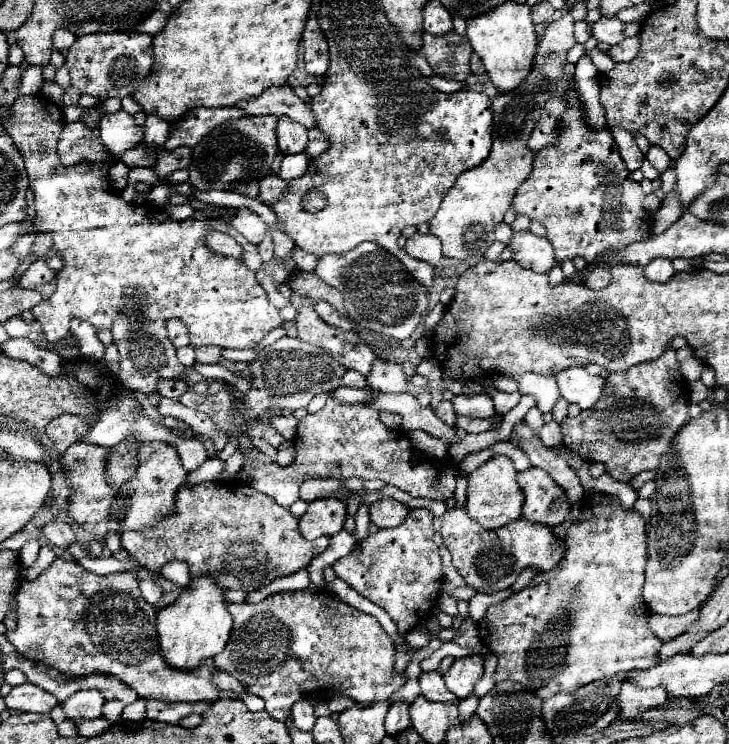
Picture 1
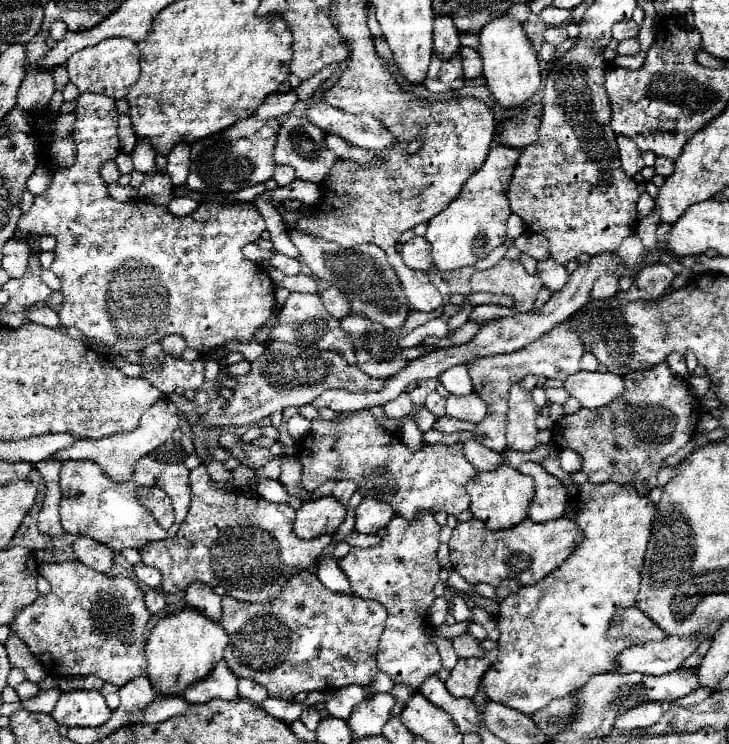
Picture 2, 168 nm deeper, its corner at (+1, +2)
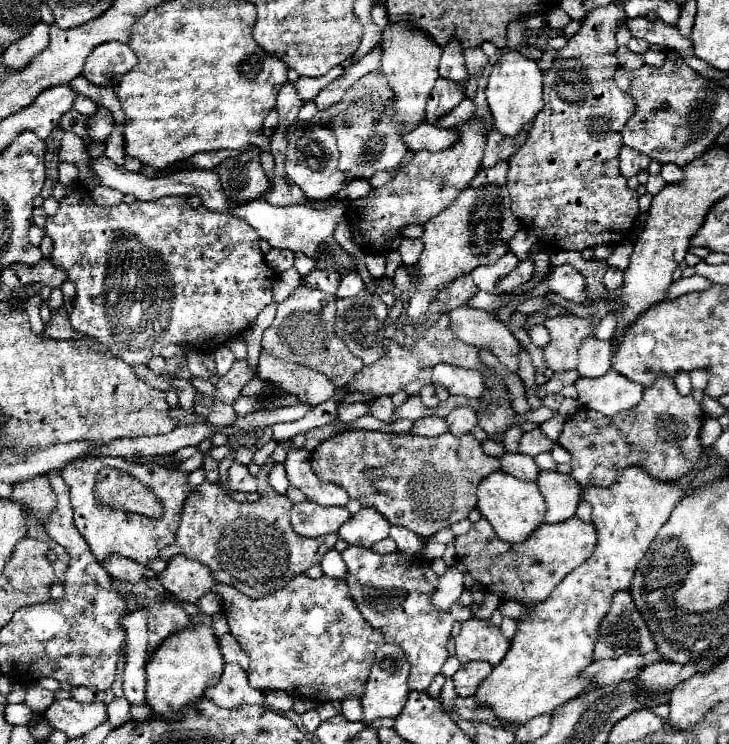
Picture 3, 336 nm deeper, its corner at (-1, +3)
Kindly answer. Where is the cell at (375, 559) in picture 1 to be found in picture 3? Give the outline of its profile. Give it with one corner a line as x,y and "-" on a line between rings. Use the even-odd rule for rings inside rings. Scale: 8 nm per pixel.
348,546
342,556
348,566
346,584
350,588
350,596
358,604
358,610
374,628
382,630
388,644
402,646
406,660
412,666
408,678
410,690
426,690
434,676
440,674
442,664
448,658
446,640
450,638
452,624
470,619
470,607
455,602
450,612
438,612
430,604
434,588
424,576
424,566
418,562
408,564
408,556
418,554
408,554
402,550
378,554
362,546

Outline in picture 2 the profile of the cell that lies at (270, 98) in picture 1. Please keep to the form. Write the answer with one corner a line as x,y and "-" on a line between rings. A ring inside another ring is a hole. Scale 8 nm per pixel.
320,101
306,109
308,119
320,129
342,137
344,141
364,149
388,149
396,145
396,137
370,113
346,113

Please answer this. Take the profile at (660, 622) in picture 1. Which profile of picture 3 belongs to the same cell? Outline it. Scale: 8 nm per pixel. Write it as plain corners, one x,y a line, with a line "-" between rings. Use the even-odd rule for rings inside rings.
618,592
600,624
600,638
594,646
594,658
618,658
620,654
642,654
654,650
654,638
642,622
630,592

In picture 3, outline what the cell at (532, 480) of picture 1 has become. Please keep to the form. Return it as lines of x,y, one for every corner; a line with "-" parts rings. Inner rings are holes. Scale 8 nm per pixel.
540,470
536,484
546,500
544,522
564,522
574,516
578,502
582,500
580,484
574,482
574,478
556,470

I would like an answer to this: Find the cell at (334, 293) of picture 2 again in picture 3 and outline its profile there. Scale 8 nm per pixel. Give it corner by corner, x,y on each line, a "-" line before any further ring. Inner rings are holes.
348,272
342,276
340,284
338,284
338,292
336,292
336,298
352,298
356,296
358,292
364,290
364,282
362,278
356,274
356,272

